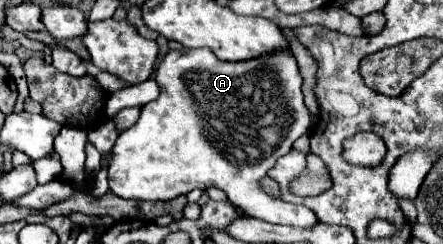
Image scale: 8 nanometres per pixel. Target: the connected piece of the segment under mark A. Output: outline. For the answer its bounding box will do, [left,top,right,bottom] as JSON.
[108,49,318,227]

